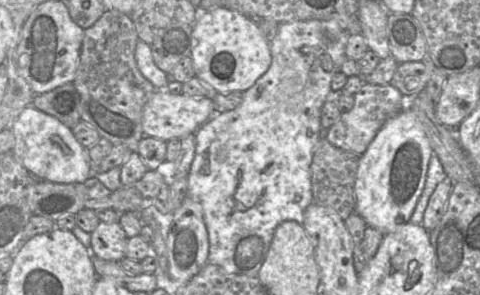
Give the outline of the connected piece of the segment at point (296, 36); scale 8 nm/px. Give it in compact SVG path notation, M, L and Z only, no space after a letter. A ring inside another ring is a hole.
M334 20L291 21L279 24L277 35L270 43L271 64L269 69L253 86L243 92L243 100L237 108L223 113L215 113L197 130L195 155L188 175L188 195L200 202L203 208L204 222L208 232L208 262L221 267L226 273L249 277L258 276L276 227L286 220L294 220L303 225L304 211L313 202L311 164L317 143L320 140L321 109L332 96L331 81L333 76L341 70L341 66L347 58L345 49L348 38L349 35Z

